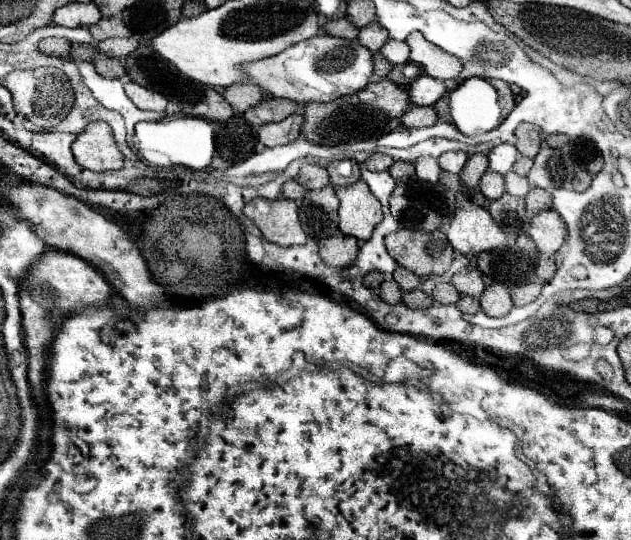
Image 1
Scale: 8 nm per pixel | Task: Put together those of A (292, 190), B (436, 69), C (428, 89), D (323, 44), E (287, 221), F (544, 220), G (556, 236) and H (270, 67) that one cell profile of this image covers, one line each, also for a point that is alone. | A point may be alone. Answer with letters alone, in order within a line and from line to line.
A
B
C
D H
E
F G

